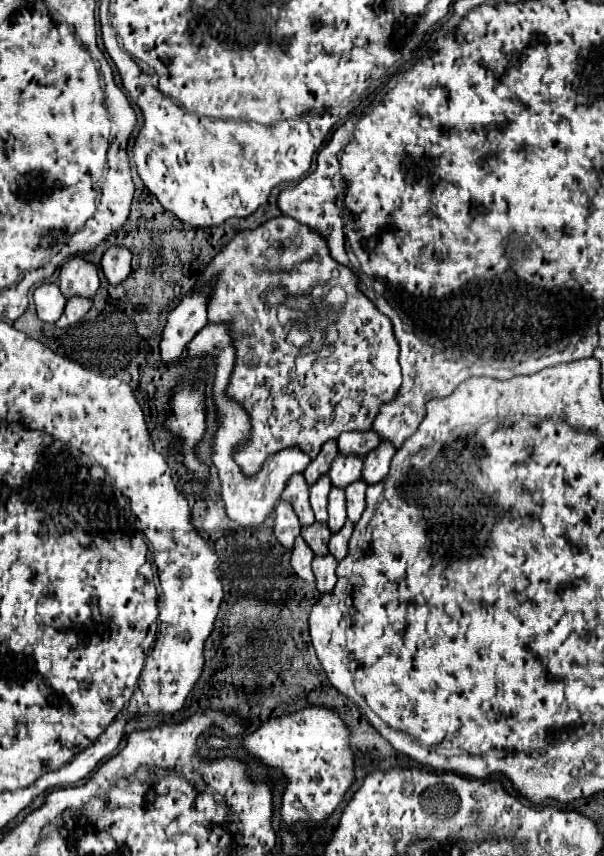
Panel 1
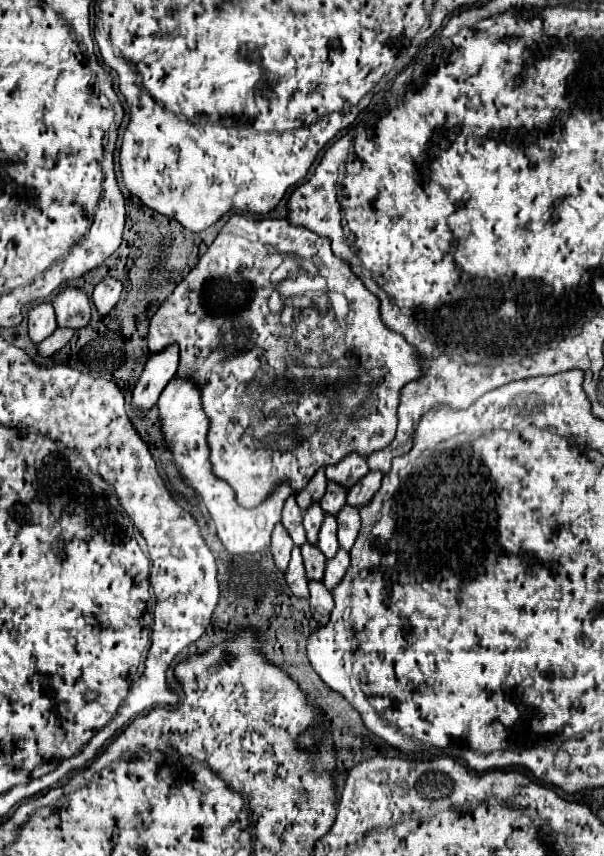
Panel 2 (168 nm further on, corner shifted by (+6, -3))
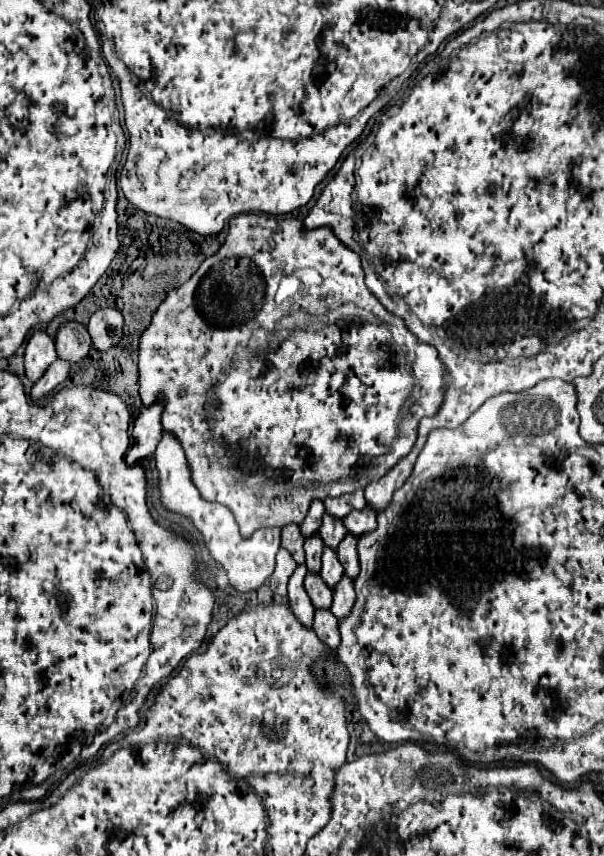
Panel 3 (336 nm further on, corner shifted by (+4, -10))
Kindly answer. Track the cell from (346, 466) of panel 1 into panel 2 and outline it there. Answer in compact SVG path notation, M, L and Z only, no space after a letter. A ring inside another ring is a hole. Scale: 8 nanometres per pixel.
M330 480L328 486L326 486L326 494L320 500L322 510L338 514L338 510L344 506L344 502L346 502L346 488L342 484Z

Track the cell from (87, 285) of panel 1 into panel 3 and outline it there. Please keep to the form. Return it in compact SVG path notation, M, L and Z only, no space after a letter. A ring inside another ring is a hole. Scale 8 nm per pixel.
M74 321L62 325L56 335L58 357L68 363L80 363L88 355L90 345L92 345L92 341L90 341L86 327L80 323L74 323Z

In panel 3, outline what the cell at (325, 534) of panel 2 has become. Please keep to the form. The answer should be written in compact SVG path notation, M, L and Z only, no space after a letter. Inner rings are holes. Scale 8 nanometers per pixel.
M324 547L320 577L324 579L324 583L326 583L330 589L334 589L336 583L342 579L342 575L344 575L344 567L340 565L336 553L334 553L330 547Z

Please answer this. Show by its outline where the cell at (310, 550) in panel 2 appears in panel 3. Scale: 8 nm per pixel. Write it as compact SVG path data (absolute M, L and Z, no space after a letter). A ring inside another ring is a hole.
M308 573L306 575L306 581L304 581L304 587L312 599L312 605L314 609L330 609L332 605L332 591L326 583L322 583L320 575L318 573Z

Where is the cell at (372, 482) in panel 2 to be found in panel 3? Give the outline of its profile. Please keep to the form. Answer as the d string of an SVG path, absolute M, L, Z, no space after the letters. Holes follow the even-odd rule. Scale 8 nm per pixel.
M366 507L364 511L352 511L344 519L344 527L350 535L360 539L360 535L366 535L368 531L376 529L376 513L370 507Z

